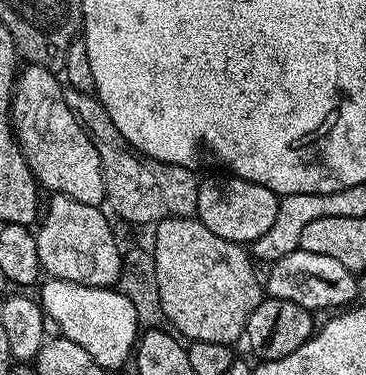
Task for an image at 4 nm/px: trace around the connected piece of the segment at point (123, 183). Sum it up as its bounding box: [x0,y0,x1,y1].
[66,88,200,227]

